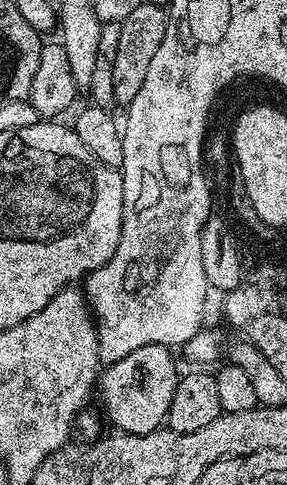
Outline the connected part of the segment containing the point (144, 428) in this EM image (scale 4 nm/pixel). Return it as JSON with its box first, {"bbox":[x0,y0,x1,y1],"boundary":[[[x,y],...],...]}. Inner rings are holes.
{"bbox":[98,342,182,434],"boundary":[[[155,342],[146,344],[146,348],[134,348],[130,356],[122,360],[109,362],[98,375],[98,398],[104,405],[103,417],[113,422],[117,431],[125,434],[149,434],[165,425],[170,412],[170,400],[174,400],[174,388],[182,377],[176,371],[173,351],[169,347]]]}

